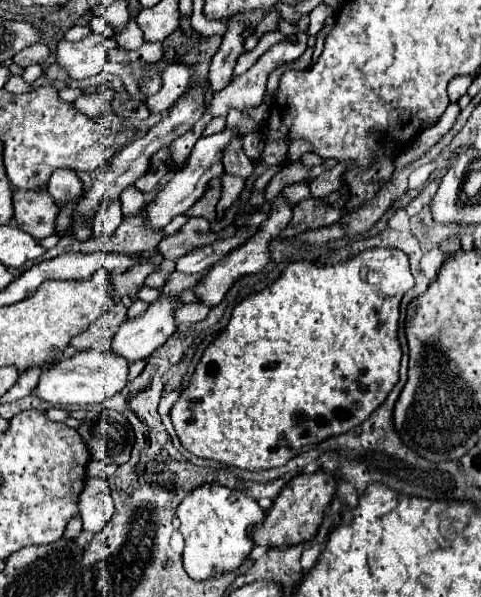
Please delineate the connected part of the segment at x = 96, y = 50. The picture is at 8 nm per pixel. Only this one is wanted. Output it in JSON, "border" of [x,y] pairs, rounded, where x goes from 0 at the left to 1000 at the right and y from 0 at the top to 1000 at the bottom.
{"border":[[[189,55],[177,65],[148,72],[148,69],[123,69],[119,75],[119,106],[152,129],[152,132],[177,132],[210,122],[222,109],[222,89],[243,72],[235,65],[222,65],[206,55]]]}

